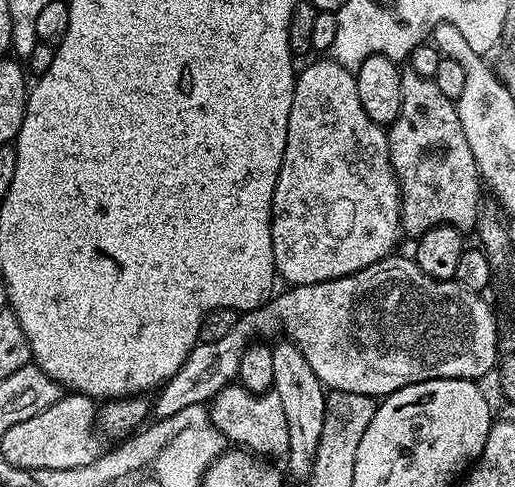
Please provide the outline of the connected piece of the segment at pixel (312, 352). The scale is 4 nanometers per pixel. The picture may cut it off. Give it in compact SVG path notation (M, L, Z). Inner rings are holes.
M388 256L382 258L380 262L369 264L369 268L361 268L361 272L353 272L349 276L341 276L337 280L325 280L321 284L309 284L308 286L291 286L287 291L276 293L270 301L256 305L254 310L249 310L238 315L233 330L221 340L213 343L199 342L189 352L185 364L181 364L178 372L167 382L163 383L158 391L157 397L153 402L153 414L156 419L177 416L181 408L189 408L189 404L207 404L216 394L221 393L226 386L232 385L238 379L241 360L247 347L256 341L258 334L275 334L278 330L284 330L286 337L299 347L304 354L305 360L309 362L309 367L313 368L319 380L328 391L341 394L367 394L370 398L378 399L380 396L386 396L405 388L409 384L417 384L425 380L434 378L470 378L472 380L483 380L487 373L494 371L497 366L499 354L499 332L495 328L495 314L491 311L489 303L483 299L482 293L470 290L454 280L450 282L441 282L437 278L431 278L421 268L417 268L414 257L395 258Z

